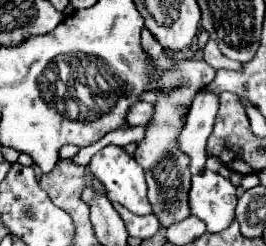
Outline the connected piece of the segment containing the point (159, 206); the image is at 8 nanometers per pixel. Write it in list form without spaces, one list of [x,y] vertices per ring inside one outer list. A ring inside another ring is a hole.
[[[144,28],[142,30],[142,48],[148,52],[154,60],[156,66],[156,76],[158,76],[158,86],[164,96],[162,100],[156,102],[156,114],[148,124],[148,132],[142,142],[138,142],[138,148],[134,152],[136,162],[144,168],[146,174],[146,184],[148,184],[148,200],[154,206],[154,214],[158,216],[162,226],[170,226],[178,220],[184,220],[190,214],[188,208],[188,190],[190,190],[190,172],[188,172],[188,158],[176,148],[176,136],[182,128],[184,122],[180,122],[180,106],[188,106],[198,90],[202,90],[206,84],[212,82],[214,78],[214,68],[208,66],[204,60],[194,62],[194,60],[180,60],[172,62],[162,46],[154,40],[154,36]],[[176,86],[176,88],[168,88]]]

